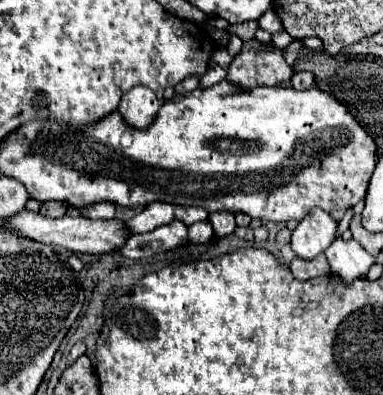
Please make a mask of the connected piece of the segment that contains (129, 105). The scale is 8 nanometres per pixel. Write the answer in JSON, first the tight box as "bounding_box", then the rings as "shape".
{"bounding_box":[118,87,160,129],"shape":[[[134,87],[130,89],[118,107],[122,119],[136,129],[148,129],[160,109],[158,97],[148,87]]]}

